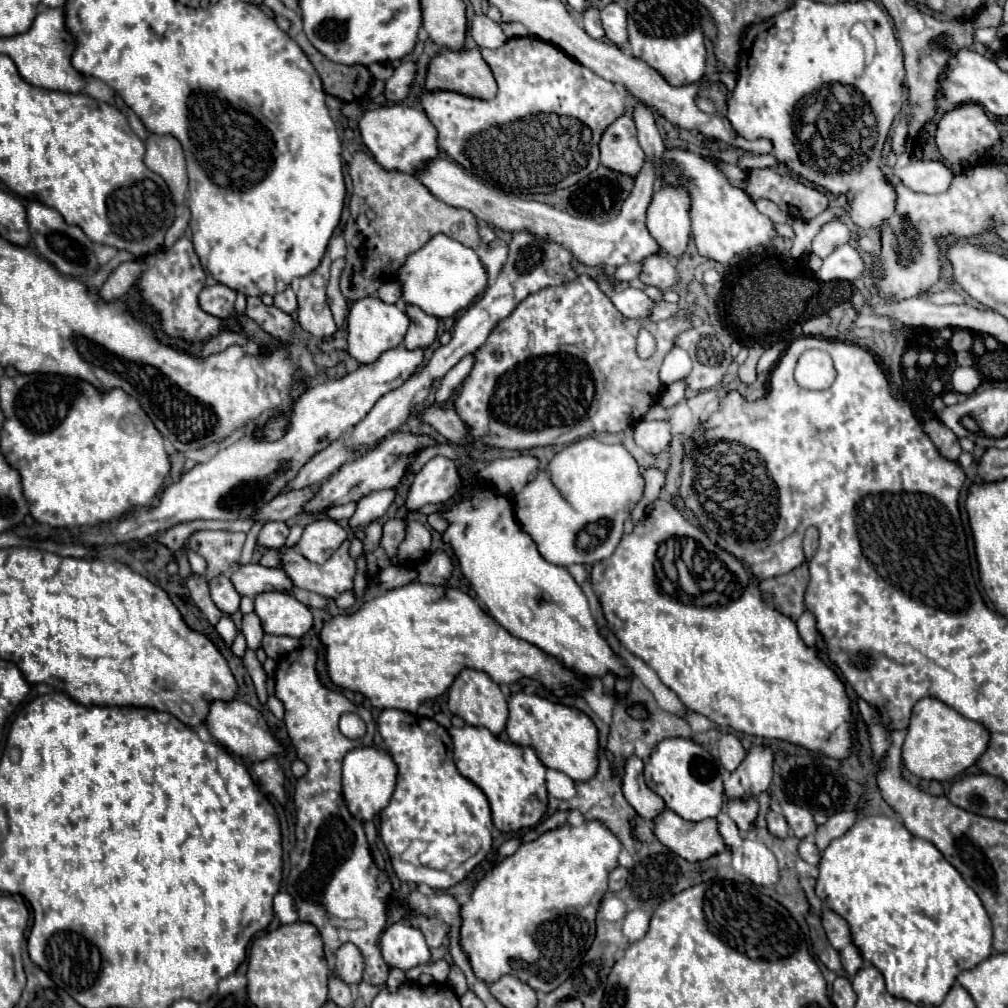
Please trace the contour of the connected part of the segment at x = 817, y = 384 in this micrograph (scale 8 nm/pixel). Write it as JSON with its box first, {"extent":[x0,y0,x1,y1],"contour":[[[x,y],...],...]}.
{"extent":[794,350,836,390],"contour":[[[806,350],[798,358],[794,378],[796,378],[798,386],[802,386],[806,390],[824,390],[824,388],[828,388],[836,378],[832,358],[824,350]]]}

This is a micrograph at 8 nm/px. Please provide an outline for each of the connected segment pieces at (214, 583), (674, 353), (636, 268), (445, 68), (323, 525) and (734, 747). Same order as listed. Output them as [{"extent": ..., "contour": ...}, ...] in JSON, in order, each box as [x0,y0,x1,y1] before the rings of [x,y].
[{"extent":[210,574,240,614],"contour":[[[220,574],[210,580],[210,596],[214,604],[224,612],[224,614],[234,614],[240,608],[240,594],[236,592],[234,584],[230,582],[228,576]]]},{"extent":[660,346,692,384],"contour":[[[676,346],[676,348],[672,348],[672,350],[666,354],[666,358],[664,358],[664,362],[662,362],[660,380],[662,380],[664,384],[672,384],[674,380],[686,378],[690,372],[692,372],[692,360],[690,360],[688,352]]]},{"extent":[616,262,642,278],"contour":[[[636,262],[636,264],[626,264],[624,268],[618,268],[616,270],[616,278],[638,278],[642,272],[642,264]]]},{"extent":[426,48,498,100],"contour":[[[444,48],[428,66],[426,88],[430,92],[434,92],[434,90],[450,90],[450,92],[458,92],[458,94],[464,94],[464,96],[470,96],[470,98],[480,98],[480,100],[490,100],[498,92],[496,80],[492,76],[488,64],[482,60],[478,48],[462,50],[462,52],[452,52],[452,50]]]},{"extent":[296,518,348,564],"contour":[[[322,518],[322,520],[310,522],[304,528],[302,538],[298,540],[296,548],[310,562],[322,564],[324,560],[328,560],[328,556],[332,556],[336,548],[340,548],[340,544],[346,538],[348,538],[348,532],[338,522],[330,518]]]},{"extent":[718,734,744,772],"contour":[[[720,734],[718,738],[718,752],[720,752],[720,764],[728,770],[734,772],[740,766],[740,760],[744,760],[744,746],[734,734]]]}]

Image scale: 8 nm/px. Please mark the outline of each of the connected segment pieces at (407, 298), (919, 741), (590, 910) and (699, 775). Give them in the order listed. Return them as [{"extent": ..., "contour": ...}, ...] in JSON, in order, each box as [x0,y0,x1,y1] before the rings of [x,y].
[{"extent":[398,234,488,318],"contour":[[[436,234],[426,246],[408,256],[398,272],[398,280],[404,284],[402,298],[406,304],[414,304],[430,316],[448,318],[466,310],[474,298],[486,290],[488,272],[472,248],[448,238],[446,234]]]},{"extent":[902,696,990,782],"contour":[[[926,696],[912,708],[908,734],[902,744],[902,760],[906,770],[918,778],[938,782],[952,780],[978,760],[978,756],[988,746],[988,738],[990,734],[982,724],[964,718],[938,698]]]},{"extent":[460,820,620,992],"contour":[[[586,820],[580,826],[564,824],[548,830],[536,840],[520,844],[512,856],[494,864],[472,888],[470,900],[460,908],[460,946],[474,976],[490,986],[500,976],[510,974],[536,992],[552,992],[564,984],[594,940],[596,912],[608,886],[608,874],[618,866],[620,850],[620,840],[604,822]]]},{"extent":[644,738,724,822],"contour":[[[666,738],[650,754],[644,764],[644,778],[648,788],[652,788],[678,816],[690,822],[700,822],[706,818],[716,818],[724,806],[724,786],[720,778],[718,760],[700,744],[688,738]]]}]

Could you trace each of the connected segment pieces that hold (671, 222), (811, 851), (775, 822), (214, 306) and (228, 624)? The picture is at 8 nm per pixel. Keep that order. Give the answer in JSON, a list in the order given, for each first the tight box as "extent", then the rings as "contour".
[{"extent":[646,186,690,258],"contour":[[[660,186],[646,214],[646,226],[662,248],[662,254],[680,258],[690,238],[690,194],[684,186]]]},{"extent":[798,840,820,866],"contour":[[[800,840],[798,852],[800,852],[800,858],[804,858],[808,864],[818,866],[818,862],[820,862],[820,850],[816,848],[814,842],[810,842],[810,840]]]},{"extent":[766,810,788,838],"contour":[[[770,810],[768,816],[766,816],[766,822],[768,822],[768,830],[770,830],[770,834],[774,834],[774,836],[778,836],[778,838],[788,836],[788,822],[784,820],[782,812],[778,812],[778,810]]]},{"extent":[198,284,236,318],"contour":[[[224,284],[206,286],[198,296],[198,304],[204,312],[222,312],[222,316],[226,318],[232,318],[234,300],[236,292]]]},{"extent":[216,616,236,646],"contour":[[[222,616],[222,618],[218,620],[218,624],[216,624],[216,630],[218,630],[218,634],[228,642],[228,646],[234,642],[236,626],[234,626],[234,622],[230,620],[230,616]]]}]

